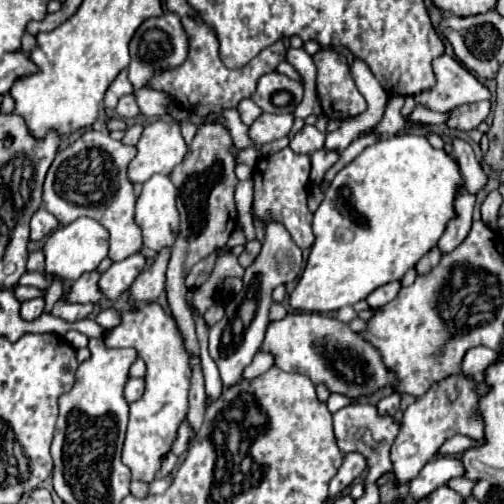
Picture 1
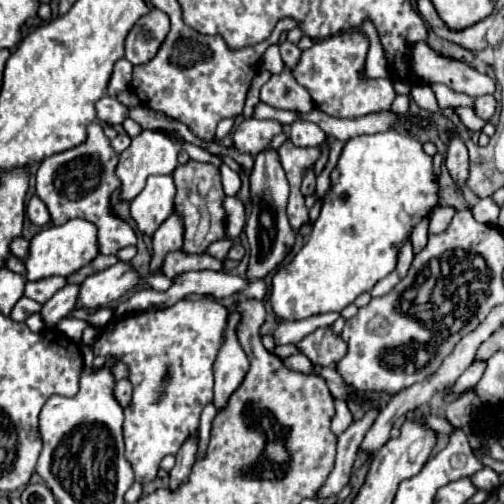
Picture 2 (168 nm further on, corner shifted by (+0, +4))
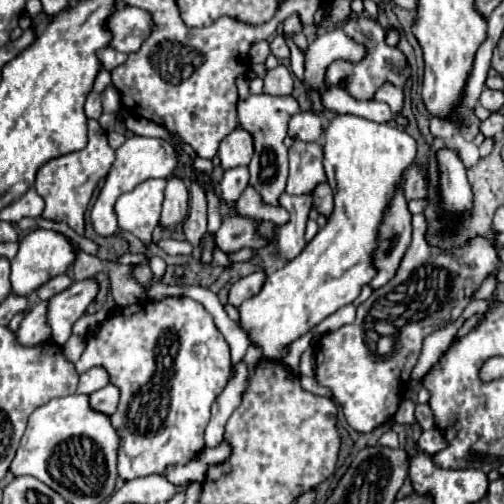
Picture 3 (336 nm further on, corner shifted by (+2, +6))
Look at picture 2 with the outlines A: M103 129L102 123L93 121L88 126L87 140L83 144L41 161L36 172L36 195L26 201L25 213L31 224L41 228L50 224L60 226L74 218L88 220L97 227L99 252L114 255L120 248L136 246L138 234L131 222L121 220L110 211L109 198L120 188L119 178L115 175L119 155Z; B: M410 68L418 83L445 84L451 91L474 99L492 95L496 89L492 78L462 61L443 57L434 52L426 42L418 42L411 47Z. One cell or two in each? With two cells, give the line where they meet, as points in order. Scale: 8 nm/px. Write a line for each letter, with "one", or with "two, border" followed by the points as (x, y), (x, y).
A: two, border (35, 195), (47, 208), (51, 223)
B: one

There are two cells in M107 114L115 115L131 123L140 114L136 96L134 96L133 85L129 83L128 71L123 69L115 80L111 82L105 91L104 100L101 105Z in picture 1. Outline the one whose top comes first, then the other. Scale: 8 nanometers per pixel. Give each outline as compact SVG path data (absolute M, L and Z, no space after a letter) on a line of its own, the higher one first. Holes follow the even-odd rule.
M123 69L119 72L119 75L115 77L115 80L111 82L109 88L105 91L104 100L101 108L104 108L107 114L113 115L114 108L119 102L121 97L134 93L133 85L129 83L128 71Z
M134 93L121 97L119 102L116 104L116 108L114 108L114 115L116 117L121 117L129 123L131 123L139 114L140 109Z

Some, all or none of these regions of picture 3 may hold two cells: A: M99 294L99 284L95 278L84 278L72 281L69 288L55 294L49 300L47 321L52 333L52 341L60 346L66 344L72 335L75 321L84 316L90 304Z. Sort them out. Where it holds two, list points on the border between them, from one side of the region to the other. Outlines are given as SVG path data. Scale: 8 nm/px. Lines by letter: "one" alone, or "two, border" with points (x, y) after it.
A: one

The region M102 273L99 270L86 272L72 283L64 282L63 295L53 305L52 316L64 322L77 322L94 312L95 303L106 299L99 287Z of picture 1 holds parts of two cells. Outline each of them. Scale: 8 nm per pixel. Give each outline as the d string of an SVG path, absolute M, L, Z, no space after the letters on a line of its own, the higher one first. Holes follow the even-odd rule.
M99 270L86 272L80 278L74 280L71 291L68 293L68 300L71 303L92 303L106 299L103 290L99 287L99 280L102 273Z
M64 282L63 295L53 305L52 316L64 320L64 322L77 322L89 317L94 312L95 305L92 303L71 303L68 293L71 291L72 283Z

